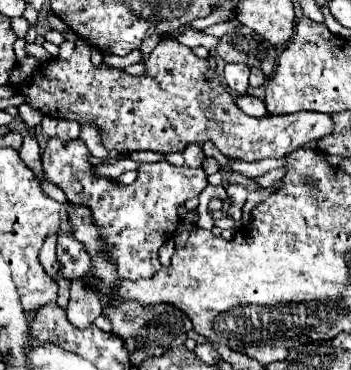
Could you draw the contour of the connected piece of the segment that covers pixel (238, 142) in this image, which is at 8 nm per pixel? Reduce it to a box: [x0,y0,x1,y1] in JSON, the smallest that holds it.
[20,38,334,162]

